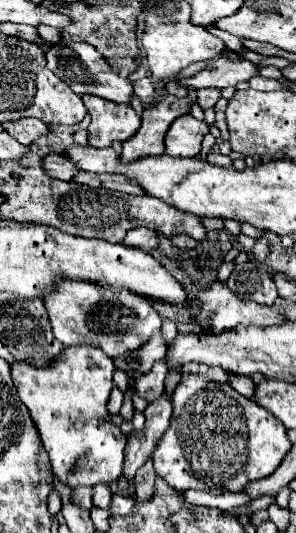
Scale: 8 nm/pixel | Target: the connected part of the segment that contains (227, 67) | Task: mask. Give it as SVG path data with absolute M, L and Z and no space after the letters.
M214 59L212 65L208 65L204 71L186 77L186 79L178 79L178 83L186 89L206 89L206 87L232 87L240 81L248 81L250 77L254 77L258 71L256 65L252 65L248 59L244 61L228 61L228 59Z

